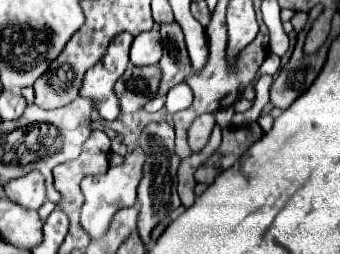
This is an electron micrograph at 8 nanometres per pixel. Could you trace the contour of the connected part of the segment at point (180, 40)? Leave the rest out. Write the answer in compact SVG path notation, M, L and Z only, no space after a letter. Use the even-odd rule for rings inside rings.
M178 22L160 24L162 44L164 44L164 56L158 62L162 70L162 82L160 82L160 96L166 96L170 88L184 82L186 76L192 72L190 58L186 52L184 34Z

